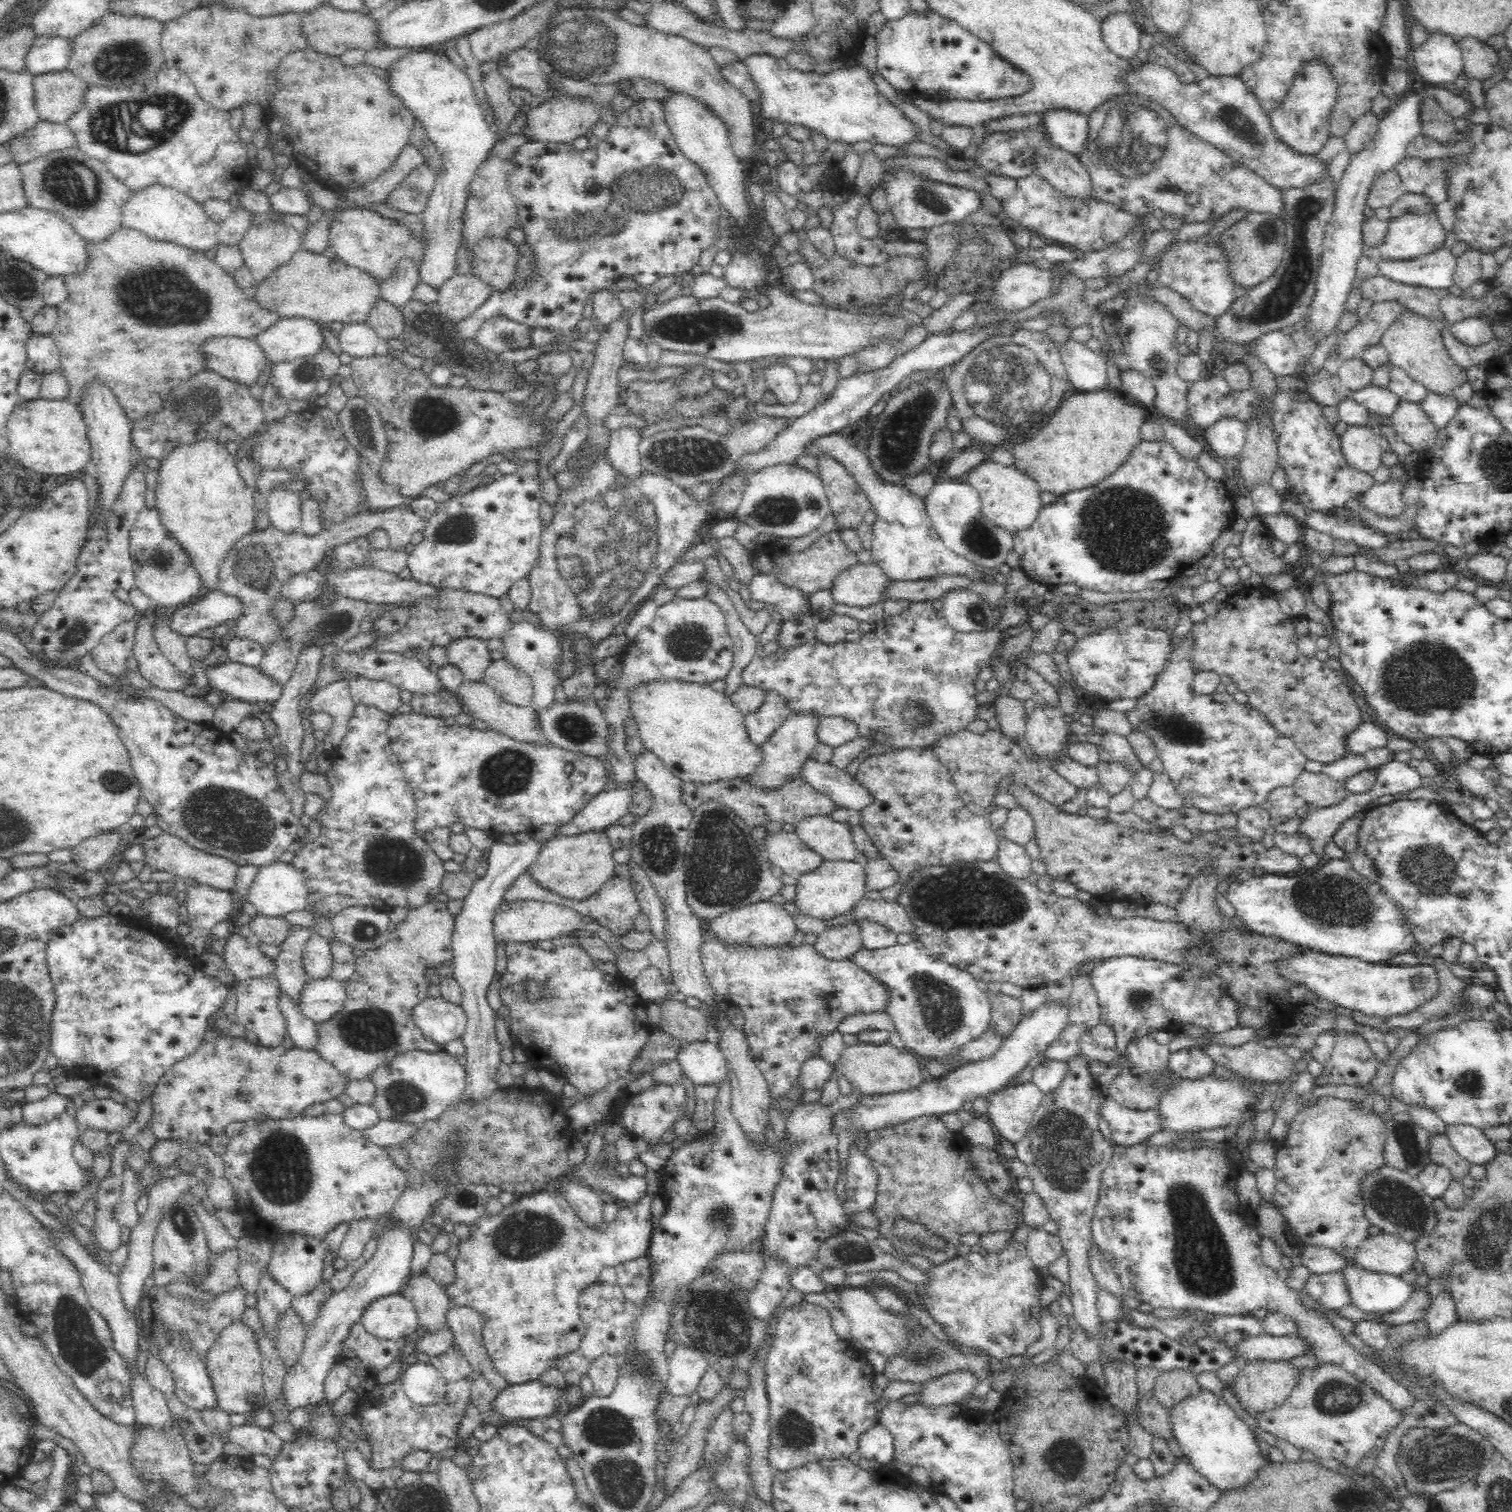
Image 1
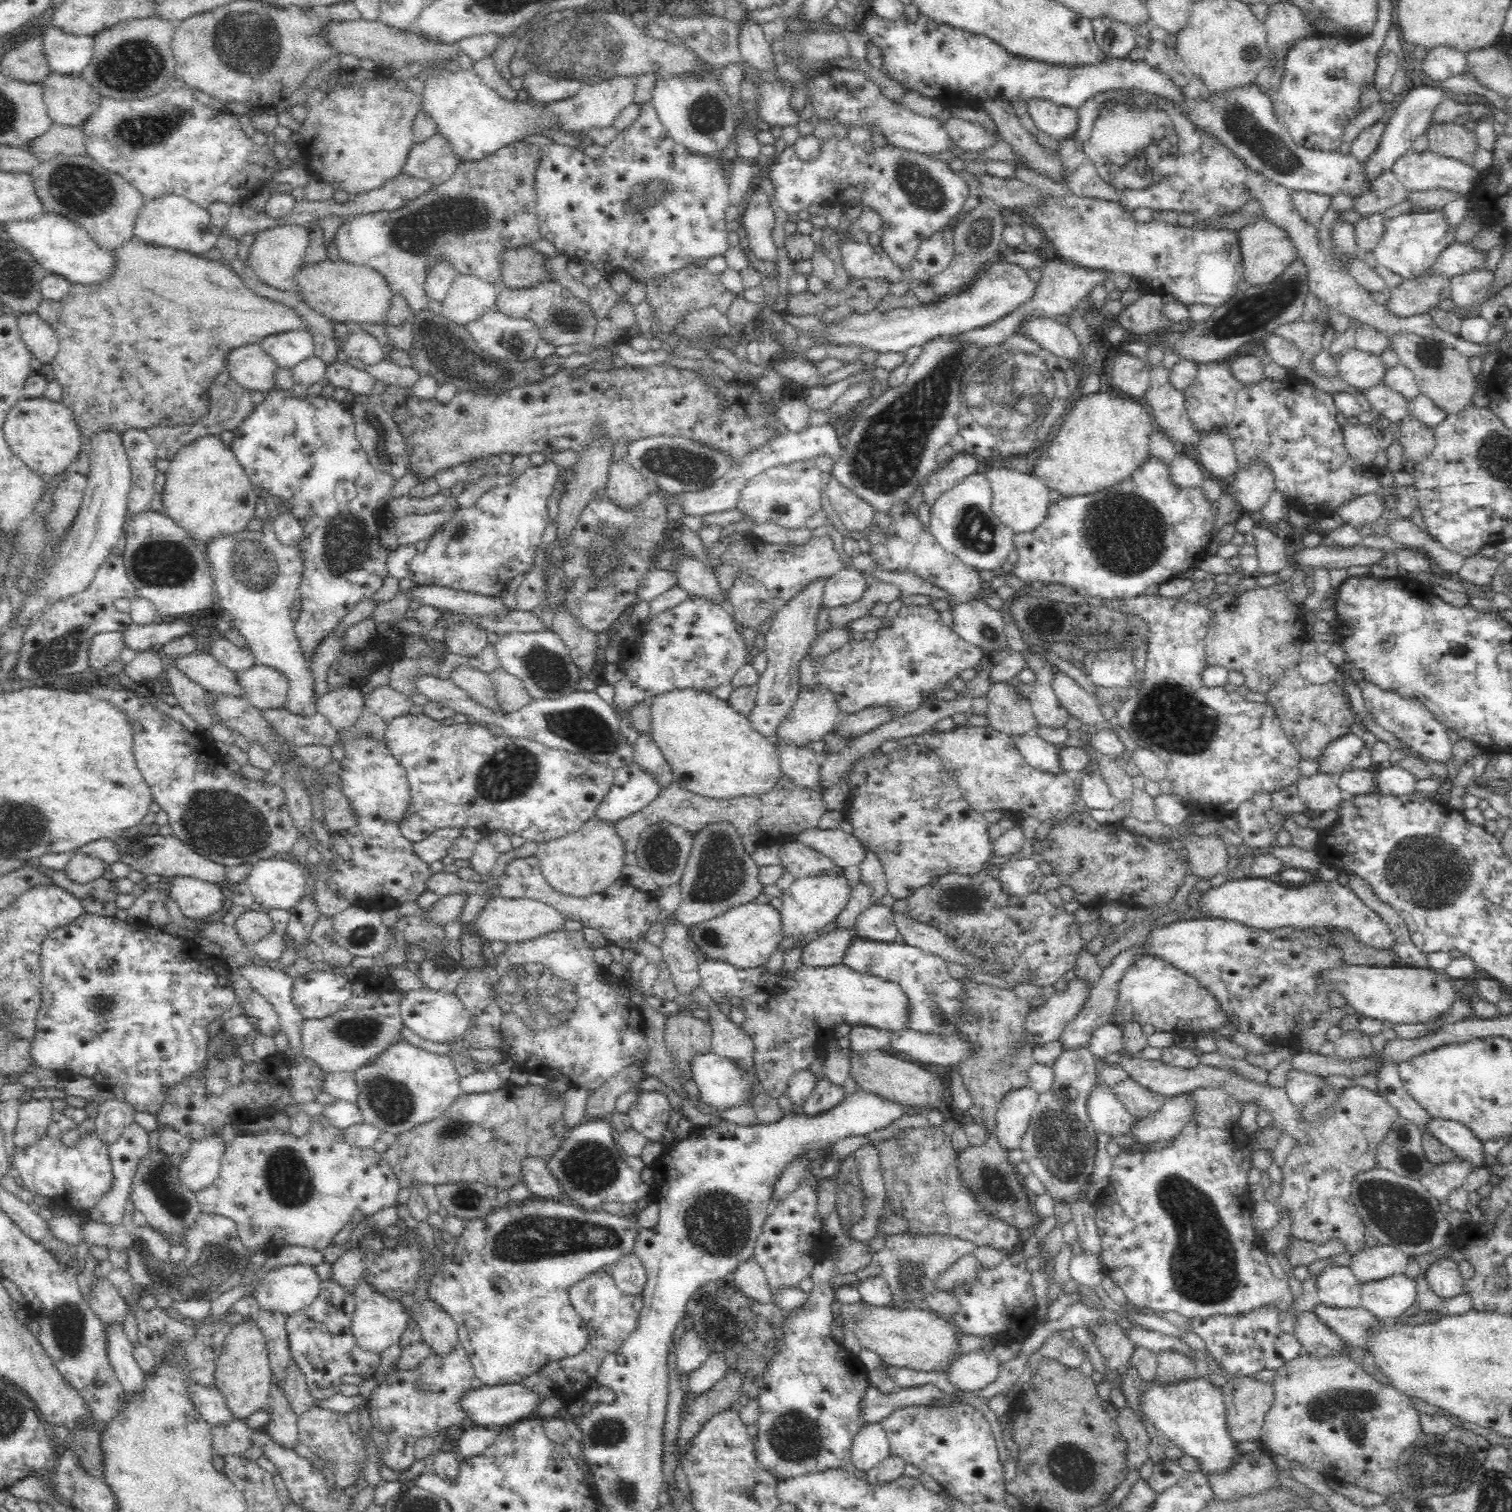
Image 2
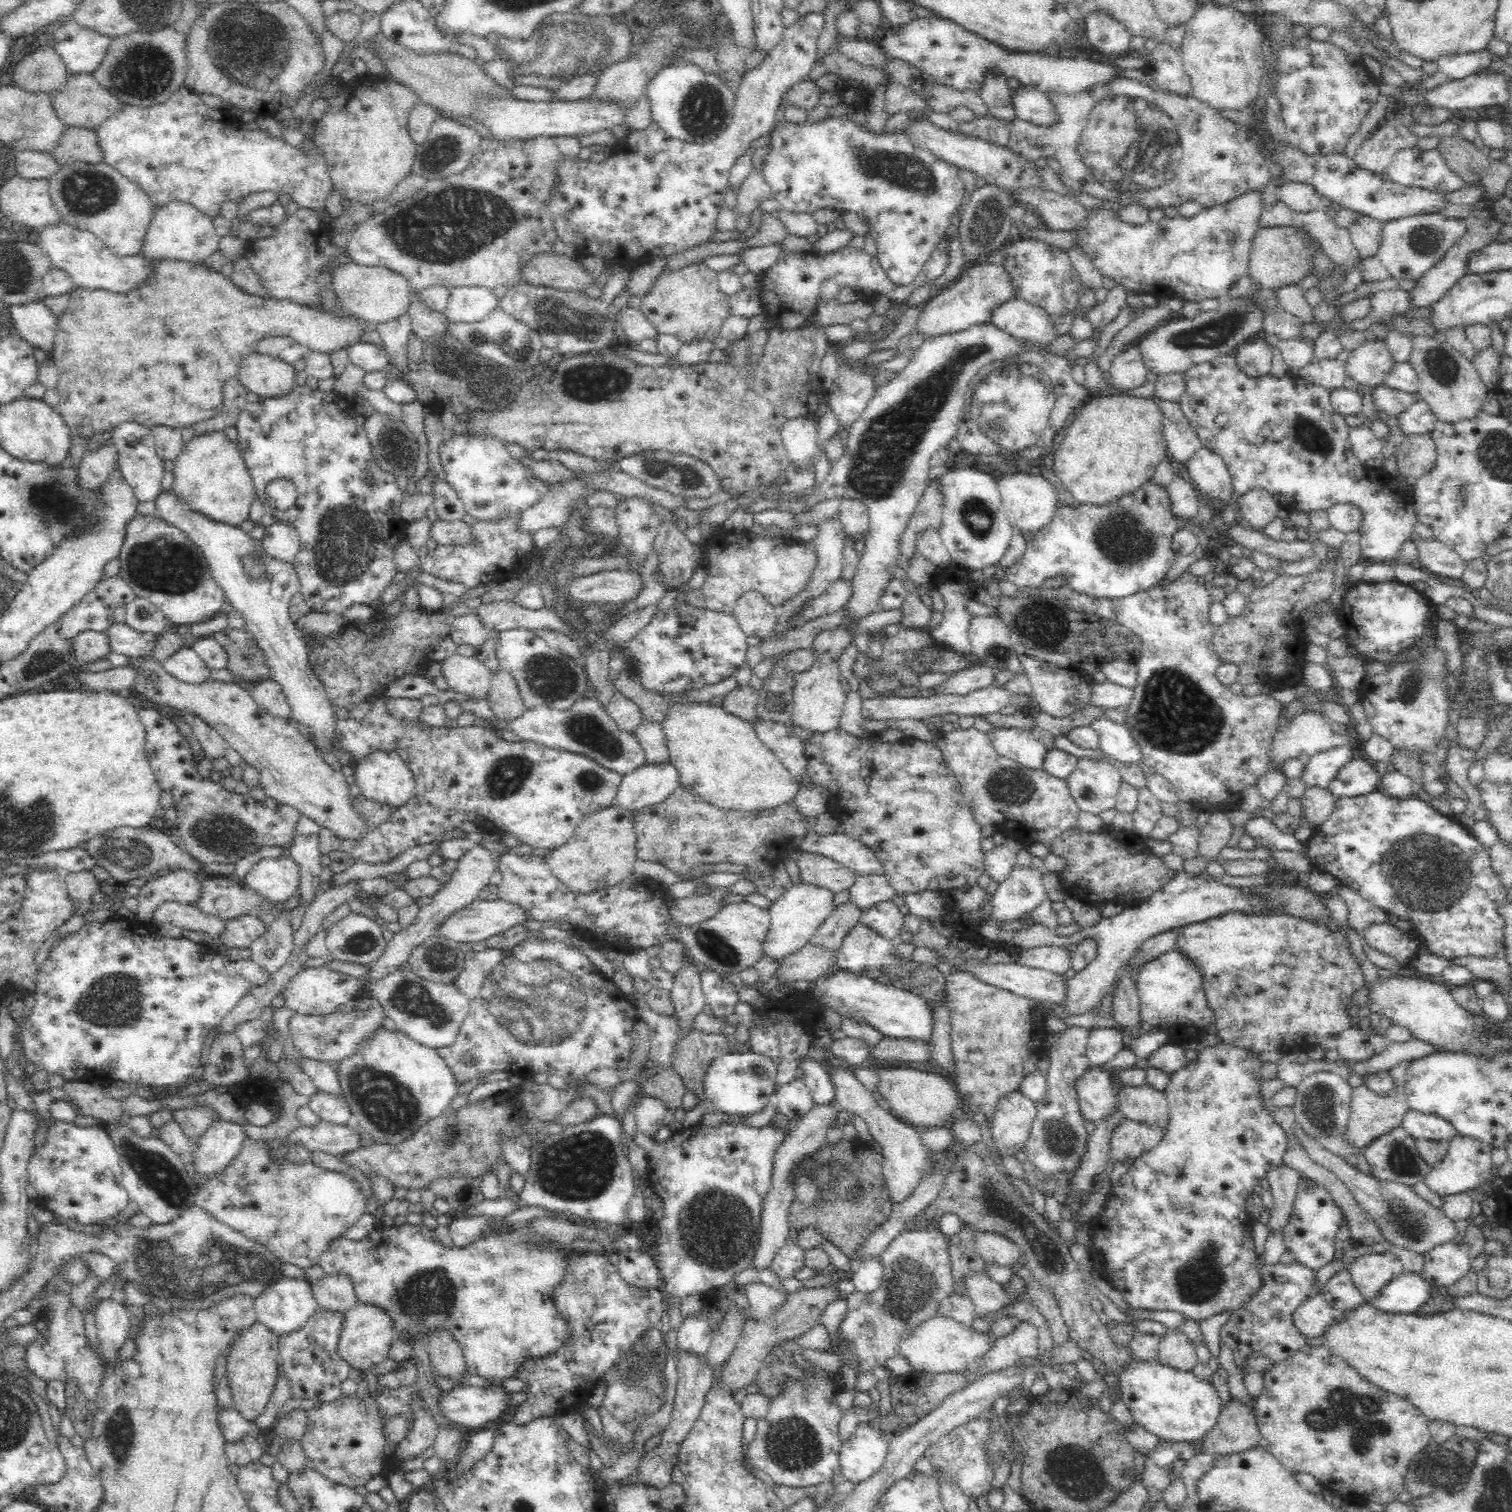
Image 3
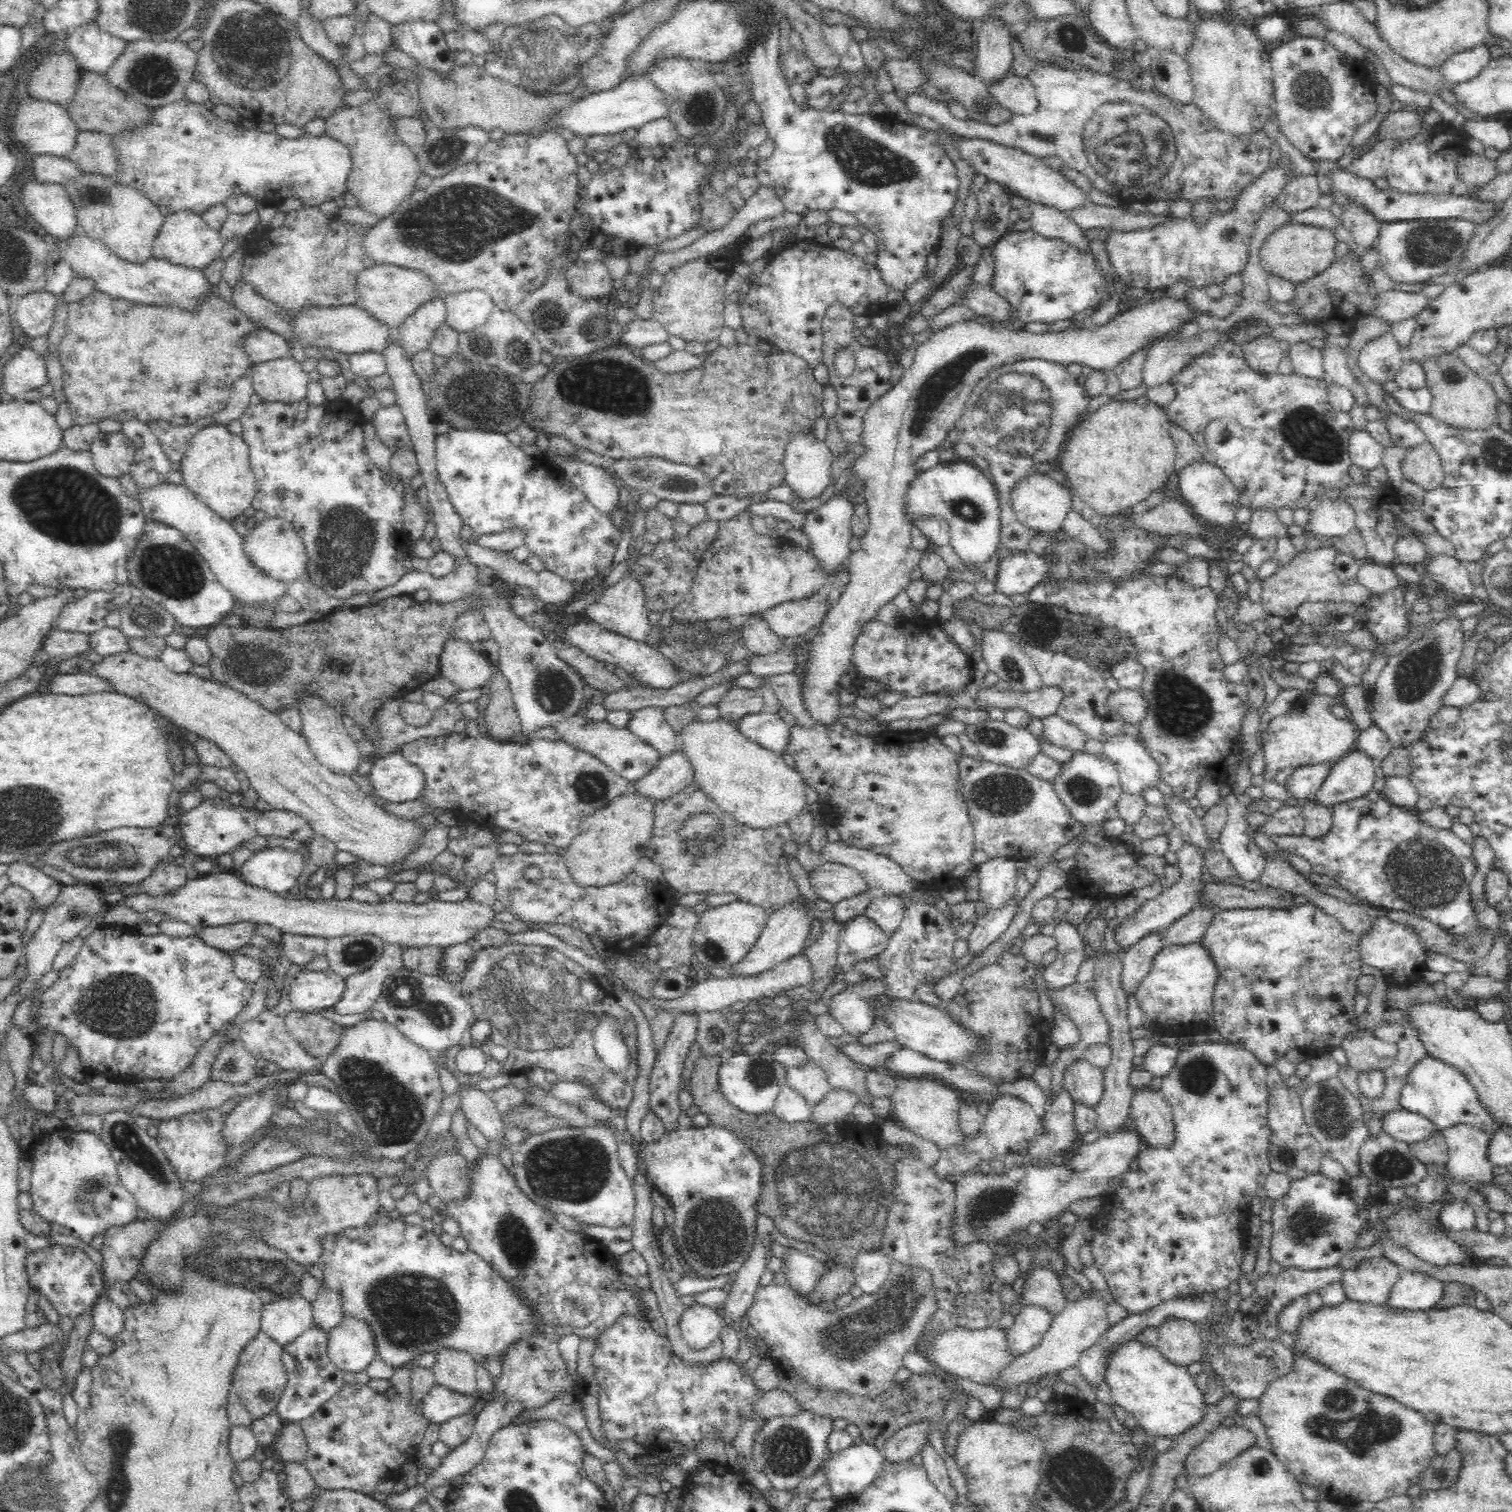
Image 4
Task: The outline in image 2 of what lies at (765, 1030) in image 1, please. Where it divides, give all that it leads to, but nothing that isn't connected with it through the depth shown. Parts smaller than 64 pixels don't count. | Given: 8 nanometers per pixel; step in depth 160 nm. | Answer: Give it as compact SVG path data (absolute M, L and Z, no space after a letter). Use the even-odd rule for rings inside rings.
M712 956L699 958L700 982L705 990L719 1003L728 1003L729 999L740 998L741 1007L745 1010L745 1018L741 1027L754 1041L754 1061L757 1076L761 1081L763 1092L778 1098L785 1094L788 1084L799 1071L807 1069L817 1055L833 1045L838 1036L837 1028L844 1024L851 1026L864 1025L897 1031L905 1028L906 1006L908 999L896 983L889 982L878 976L855 972L846 964L836 966L811 966L802 962L796 972L776 970L772 972L768 964L755 968L738 968L734 964L721 962Z

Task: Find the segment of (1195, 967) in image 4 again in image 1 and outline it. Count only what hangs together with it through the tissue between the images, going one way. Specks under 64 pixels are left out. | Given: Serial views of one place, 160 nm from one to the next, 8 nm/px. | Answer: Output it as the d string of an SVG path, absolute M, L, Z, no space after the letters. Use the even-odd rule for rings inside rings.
M1131 955L1110 958L1090 970L1088 981L1101 1007L1101 1022L1114 1029L1117 1042L1114 1049L1119 1054L1105 1064L1106 1068L1095 1081L1103 1096L1108 1095L1110 1082L1124 1072L1122 1058L1126 1056L1128 1044L1148 1035L1150 1028L1176 1032L1193 1025L1216 1033L1239 1026L1239 1004L1221 990L1217 980L1203 977L1200 981L1198 973L1190 973L1176 964Z

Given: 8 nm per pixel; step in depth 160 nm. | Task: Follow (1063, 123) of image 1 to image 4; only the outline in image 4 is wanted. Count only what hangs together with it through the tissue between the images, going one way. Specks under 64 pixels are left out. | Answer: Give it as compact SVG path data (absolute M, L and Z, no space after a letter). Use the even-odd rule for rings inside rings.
M1010 74L998 84L988 87L988 91L1003 108L1012 114L1029 116L1039 110L1035 86L1028 76L1018 77Z

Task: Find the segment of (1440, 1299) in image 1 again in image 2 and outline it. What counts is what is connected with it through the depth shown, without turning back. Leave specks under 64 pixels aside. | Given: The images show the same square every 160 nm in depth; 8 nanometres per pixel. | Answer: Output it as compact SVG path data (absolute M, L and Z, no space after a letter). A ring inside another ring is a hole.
M1450 1258L1434 1261L1426 1270L1426 1279L1442 1300L1450 1300L1458 1294L1463 1294L1462 1283L1465 1279L1458 1271L1458 1263Z

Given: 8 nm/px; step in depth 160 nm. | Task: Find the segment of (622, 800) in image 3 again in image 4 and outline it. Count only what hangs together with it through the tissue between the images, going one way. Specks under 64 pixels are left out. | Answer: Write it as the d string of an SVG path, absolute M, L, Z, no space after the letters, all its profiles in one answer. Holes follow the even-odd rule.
M674 750L674 754L658 759L644 777L630 782L633 793L648 800L659 801L678 794L692 783L691 766L681 752Z

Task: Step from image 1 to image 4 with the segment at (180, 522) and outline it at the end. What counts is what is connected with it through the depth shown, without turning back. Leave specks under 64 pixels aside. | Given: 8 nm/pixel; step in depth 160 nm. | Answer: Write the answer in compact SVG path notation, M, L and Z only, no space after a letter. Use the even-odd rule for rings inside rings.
M212 424L194 434L185 448L180 474L184 479L181 485L223 520L236 522L238 516L253 504L257 486L250 467L248 447L241 435L230 432L226 425Z

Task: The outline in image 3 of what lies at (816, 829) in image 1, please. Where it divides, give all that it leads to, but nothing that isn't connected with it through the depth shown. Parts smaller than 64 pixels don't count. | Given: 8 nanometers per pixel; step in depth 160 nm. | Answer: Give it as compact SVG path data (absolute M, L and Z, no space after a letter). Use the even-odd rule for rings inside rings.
M834 831L830 834L810 834L803 837L803 841L798 846L803 851L814 852L835 860L856 874L882 873L883 866L875 852L846 835L845 832Z

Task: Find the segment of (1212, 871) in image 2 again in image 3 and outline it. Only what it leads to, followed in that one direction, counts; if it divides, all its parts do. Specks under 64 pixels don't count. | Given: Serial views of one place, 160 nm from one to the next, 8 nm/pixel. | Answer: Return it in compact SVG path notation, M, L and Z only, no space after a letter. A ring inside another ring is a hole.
M1224 811L1213 812L1204 828L1199 830L1197 854L1210 862L1216 861L1228 846L1232 830L1234 827Z

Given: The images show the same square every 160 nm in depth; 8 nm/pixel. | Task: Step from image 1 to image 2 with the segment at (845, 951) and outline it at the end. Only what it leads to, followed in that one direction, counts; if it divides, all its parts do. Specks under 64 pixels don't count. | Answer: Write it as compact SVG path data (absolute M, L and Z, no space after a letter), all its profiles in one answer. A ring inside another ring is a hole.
M835 928L832 932L818 936L802 952L801 961L811 966L836 966L841 964L857 938L853 928Z

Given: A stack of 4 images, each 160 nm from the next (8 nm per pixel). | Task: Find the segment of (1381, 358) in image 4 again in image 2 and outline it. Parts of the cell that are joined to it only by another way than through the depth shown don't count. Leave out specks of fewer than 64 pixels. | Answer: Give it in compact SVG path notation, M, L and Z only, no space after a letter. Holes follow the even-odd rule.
M1350 349L1340 358L1337 372L1349 385L1364 390L1382 383L1386 370L1381 365L1379 356Z

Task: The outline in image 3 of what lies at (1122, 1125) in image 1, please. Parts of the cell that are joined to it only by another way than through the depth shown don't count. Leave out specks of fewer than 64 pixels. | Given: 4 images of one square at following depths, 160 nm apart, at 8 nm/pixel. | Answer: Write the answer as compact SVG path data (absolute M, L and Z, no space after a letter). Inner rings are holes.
M1094 1067L1076 1084L1081 1113L1087 1122L1102 1122L1119 1110L1111 1075Z

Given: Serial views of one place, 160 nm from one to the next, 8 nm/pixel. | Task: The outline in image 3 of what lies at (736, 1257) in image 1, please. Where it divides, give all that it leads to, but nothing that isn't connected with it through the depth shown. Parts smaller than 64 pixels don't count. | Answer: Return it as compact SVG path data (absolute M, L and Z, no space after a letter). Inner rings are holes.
M750 1282L739 1289L748 1297L751 1318L754 1319L767 1317L783 1303L786 1296L782 1289L760 1282Z

